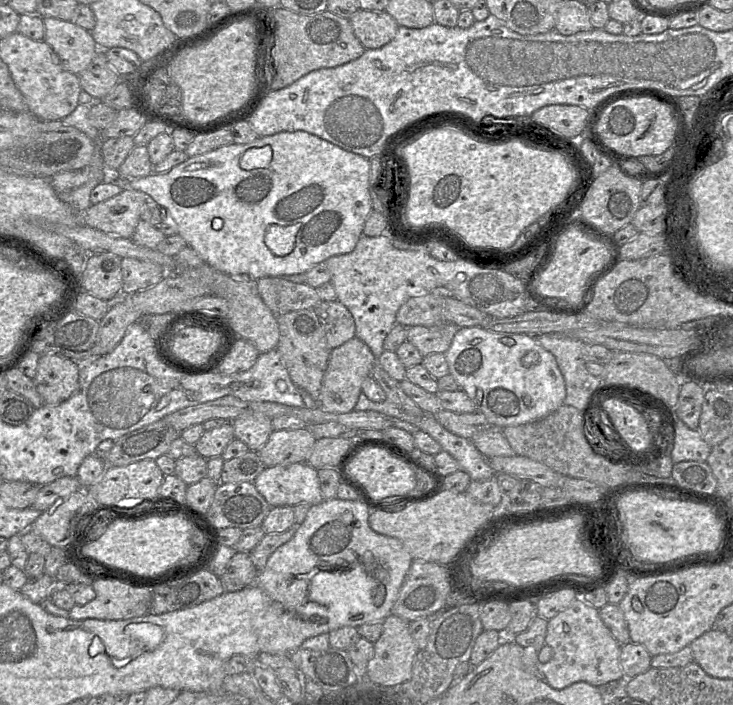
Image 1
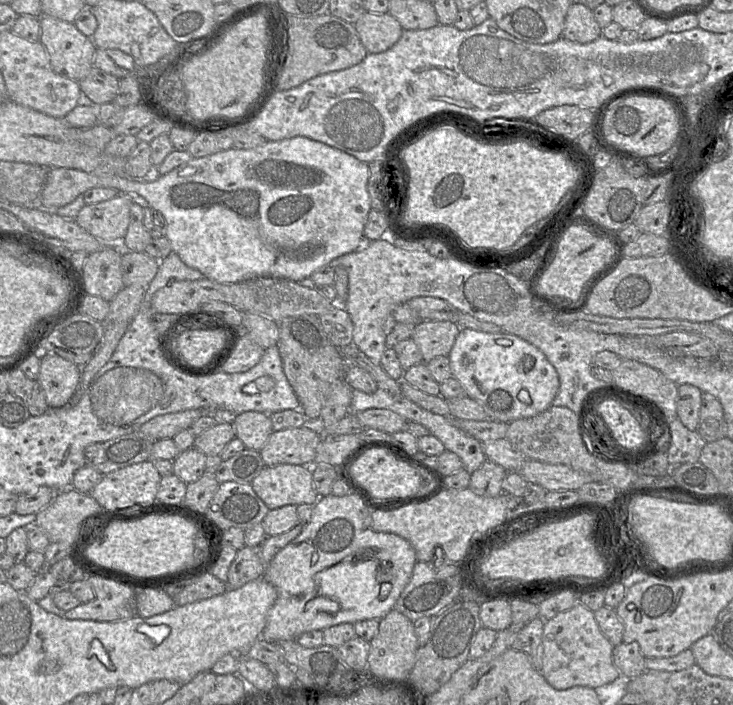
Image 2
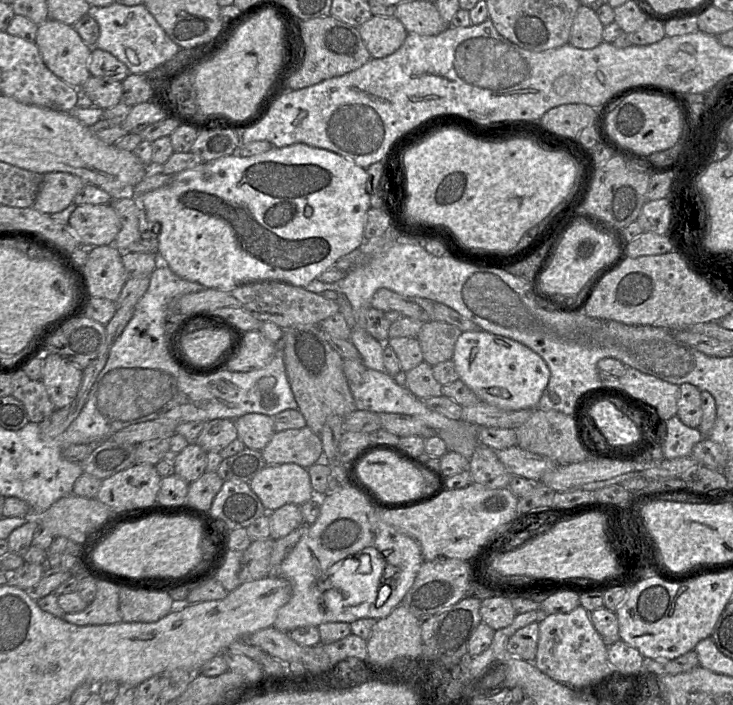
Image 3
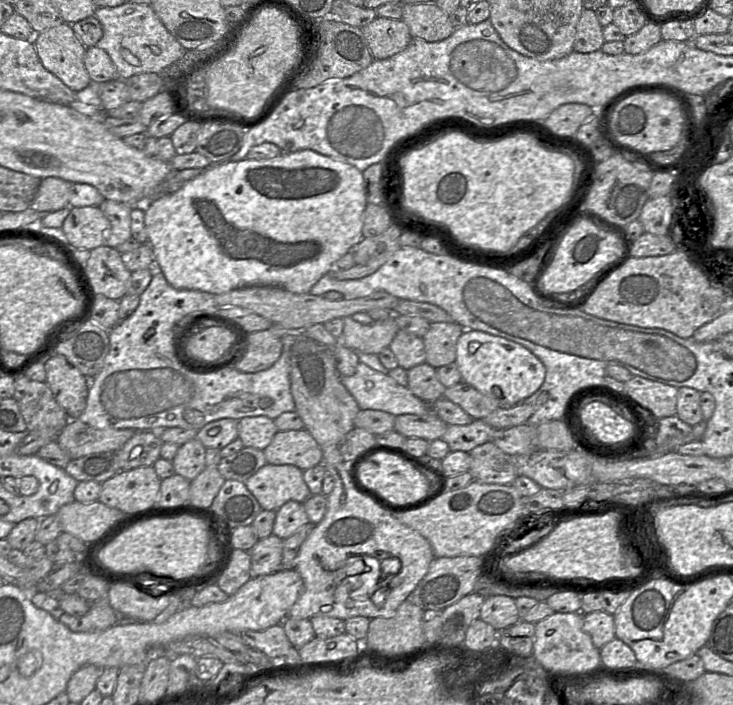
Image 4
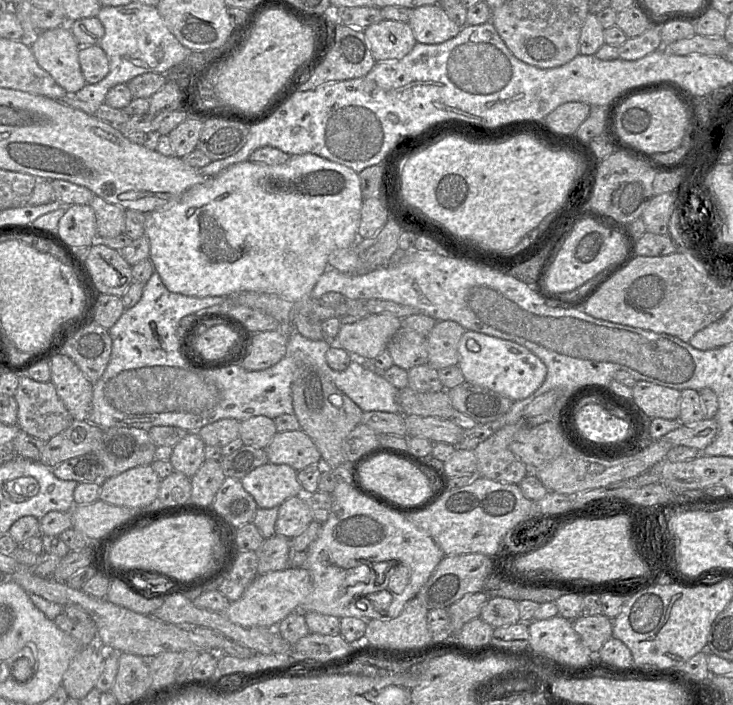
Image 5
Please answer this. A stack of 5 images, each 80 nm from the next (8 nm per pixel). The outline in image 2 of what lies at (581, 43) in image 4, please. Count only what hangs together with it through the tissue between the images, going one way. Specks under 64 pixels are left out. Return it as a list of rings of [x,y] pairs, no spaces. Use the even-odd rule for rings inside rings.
[[[571,3],[564,21],[563,38],[578,43],[590,43],[602,36],[602,30],[592,9],[580,3]]]

